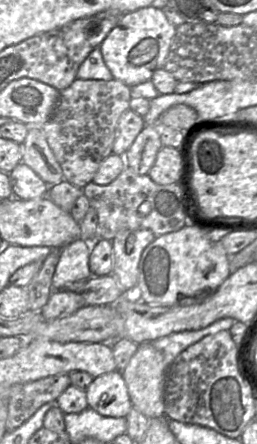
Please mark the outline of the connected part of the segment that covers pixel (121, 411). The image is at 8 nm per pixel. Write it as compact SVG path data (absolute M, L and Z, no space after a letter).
M120 371L94 378L86 389L90 408L107 417L127 417L132 409L128 388Z

